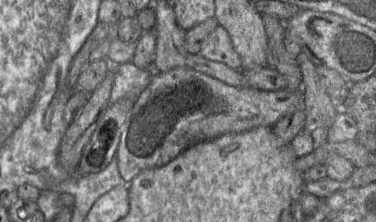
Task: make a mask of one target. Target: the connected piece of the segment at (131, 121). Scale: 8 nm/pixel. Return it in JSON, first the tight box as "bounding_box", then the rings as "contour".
{"bounding_box":[116,67,303,183],"contour":[[[190,67],[155,72],[150,84],[141,92],[127,115],[116,159],[121,177],[130,183],[141,172],[164,166],[196,143],[225,134],[242,133],[259,126],[272,127],[282,117],[303,110],[301,90],[257,90],[228,85]]]}

